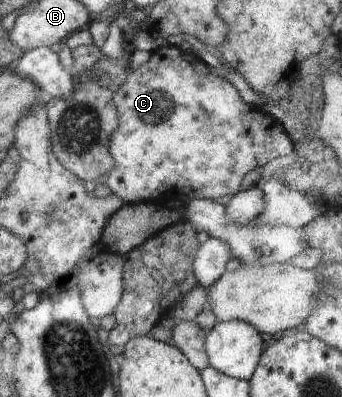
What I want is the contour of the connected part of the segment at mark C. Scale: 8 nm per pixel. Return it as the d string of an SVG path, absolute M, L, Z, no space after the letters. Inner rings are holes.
M176 46L157 48L151 57L130 71L127 80L113 96L119 125L111 135L109 150L117 164L108 174L108 188L124 203L171 204L182 199L224 198L226 194L239 192L242 178L248 170L264 166L278 156L286 156L292 150L280 123L269 114L248 106L228 79L212 74L212 68L194 52L182 51Z

